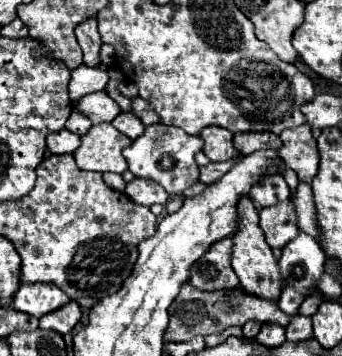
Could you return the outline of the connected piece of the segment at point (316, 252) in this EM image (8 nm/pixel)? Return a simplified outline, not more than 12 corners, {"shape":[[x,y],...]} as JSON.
{"shape":[[300,232],[282,248],[284,314],[298,312],[306,288],[322,276],[326,256]]}

